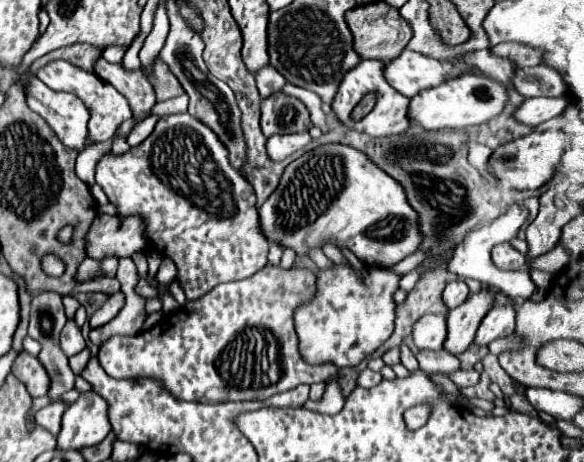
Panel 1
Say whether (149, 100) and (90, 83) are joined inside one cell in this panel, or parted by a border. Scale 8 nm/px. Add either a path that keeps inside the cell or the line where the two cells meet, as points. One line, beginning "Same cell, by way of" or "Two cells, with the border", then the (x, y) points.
Two cells, with the border (96, 73), (103, 81), (109, 82), (109, 85), (112, 85), (123, 97), (126, 97), (134, 116)

